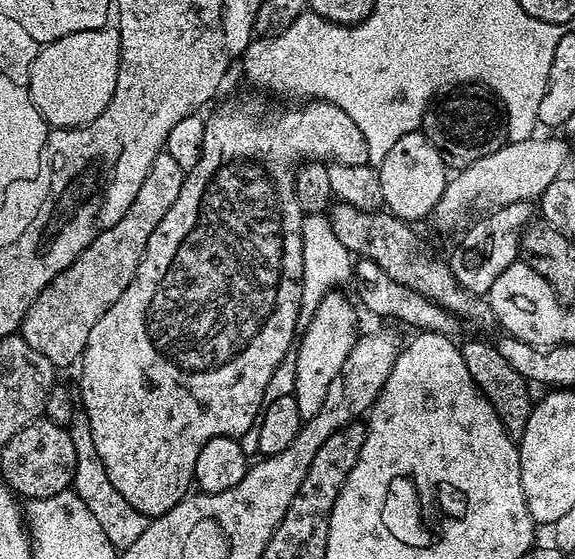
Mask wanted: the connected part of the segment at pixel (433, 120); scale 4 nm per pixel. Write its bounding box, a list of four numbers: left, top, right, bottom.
[420,84,509,170]

